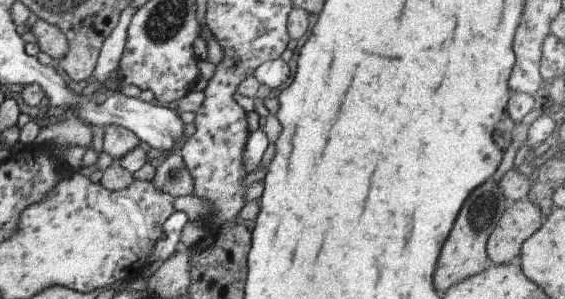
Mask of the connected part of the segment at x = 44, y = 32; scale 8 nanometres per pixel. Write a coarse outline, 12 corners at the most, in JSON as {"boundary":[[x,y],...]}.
{"boundary":[[33,18],[26,37],[60,61],[68,39],[58,27]]}

